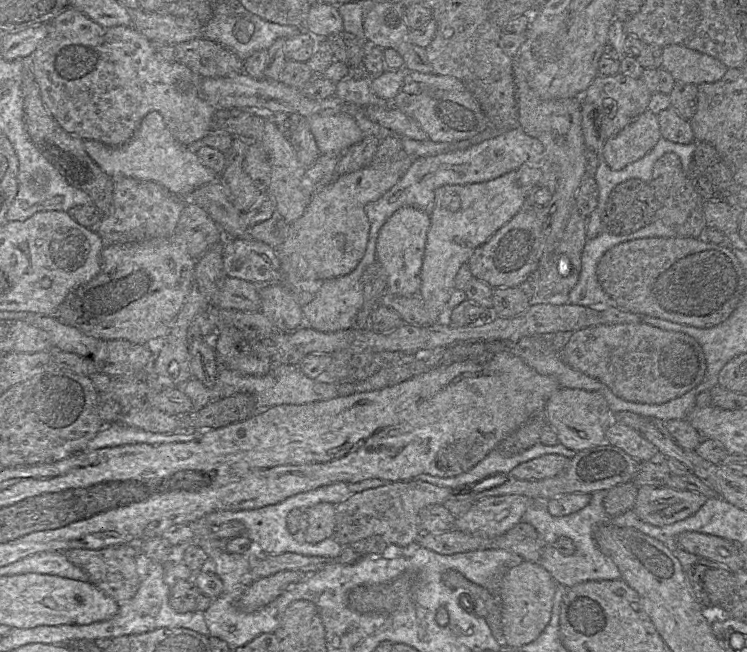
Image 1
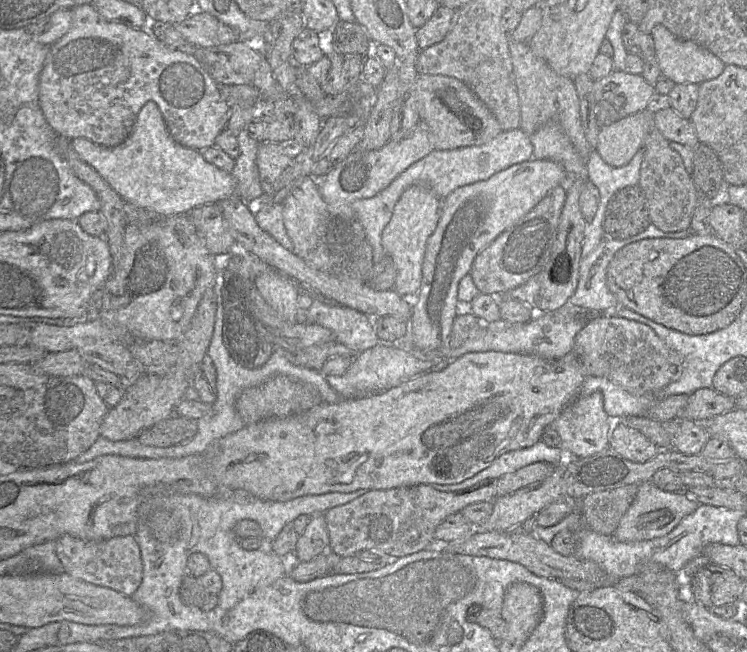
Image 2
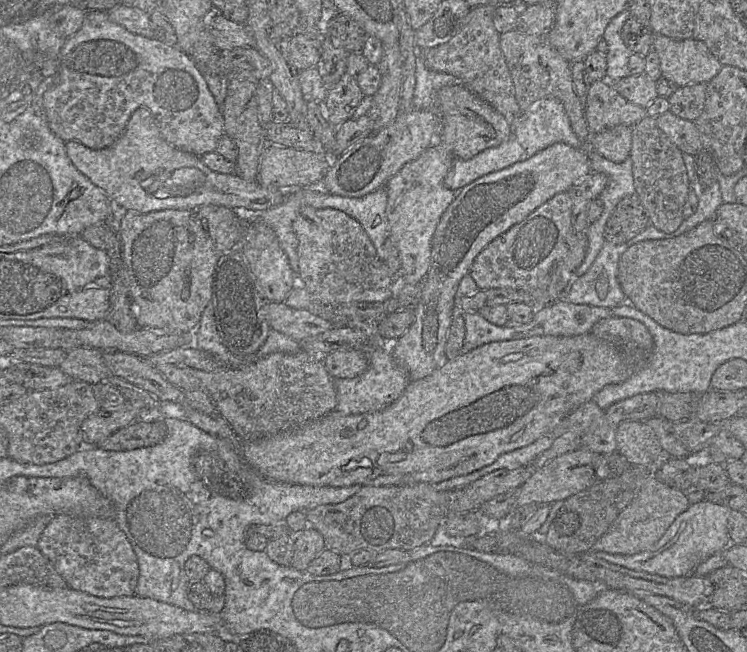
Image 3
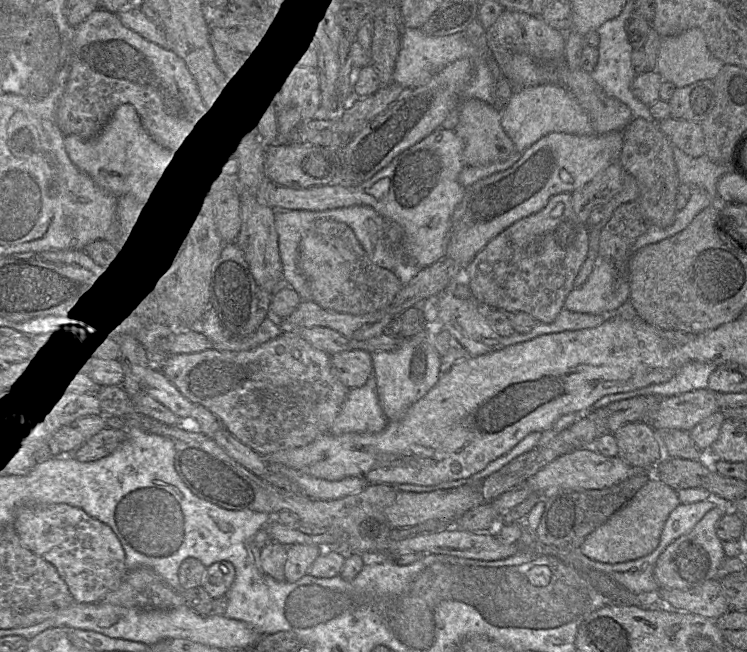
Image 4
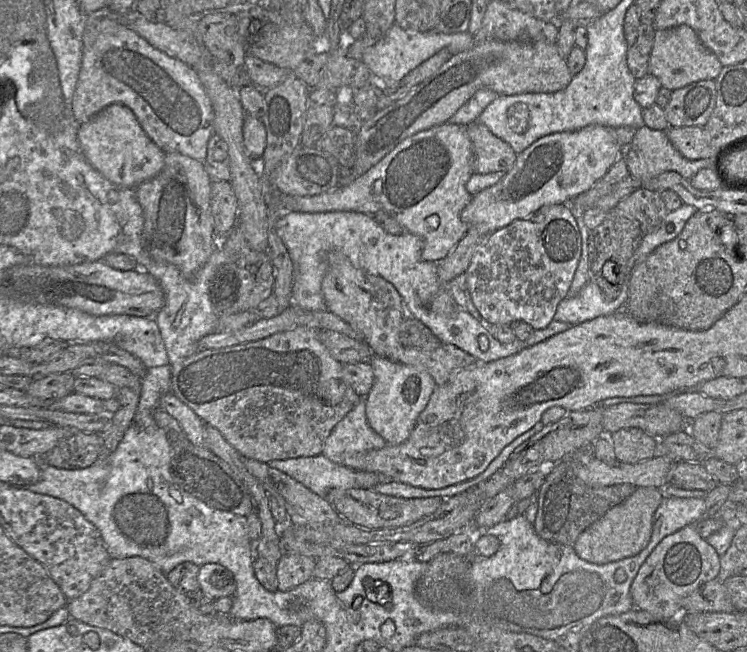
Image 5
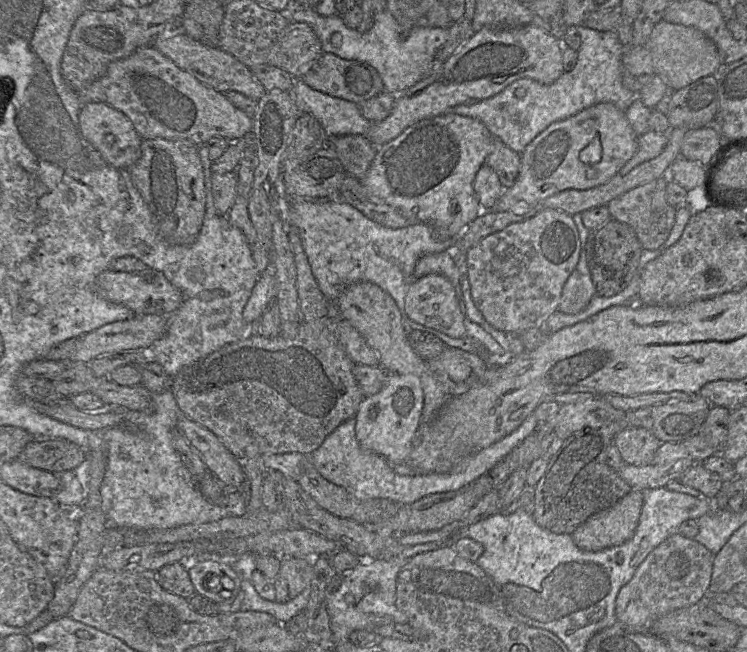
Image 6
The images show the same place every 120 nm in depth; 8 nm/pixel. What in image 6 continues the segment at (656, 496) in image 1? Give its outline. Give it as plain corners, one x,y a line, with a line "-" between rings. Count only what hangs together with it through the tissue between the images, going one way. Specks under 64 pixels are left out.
632,489
614,505
590,516
571,534
584,551
600,551
629,540
638,525
643,506
641,490

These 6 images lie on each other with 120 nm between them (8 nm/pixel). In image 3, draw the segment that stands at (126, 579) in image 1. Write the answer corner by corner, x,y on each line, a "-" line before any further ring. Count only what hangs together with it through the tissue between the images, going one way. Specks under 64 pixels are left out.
55,514
43,530
37,548
74,590
101,598
135,594
139,577
137,555
114,519

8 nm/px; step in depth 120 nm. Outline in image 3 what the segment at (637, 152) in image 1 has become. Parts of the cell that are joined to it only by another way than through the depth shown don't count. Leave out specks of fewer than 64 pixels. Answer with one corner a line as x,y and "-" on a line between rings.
618,125
605,129
590,137
593,149
605,159
622,163
631,151
632,126

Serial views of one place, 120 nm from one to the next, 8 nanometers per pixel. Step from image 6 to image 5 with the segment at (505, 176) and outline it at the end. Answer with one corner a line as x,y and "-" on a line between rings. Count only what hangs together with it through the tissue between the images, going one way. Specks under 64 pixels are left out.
478,120
466,126
473,147
473,172
508,172
516,161
512,147

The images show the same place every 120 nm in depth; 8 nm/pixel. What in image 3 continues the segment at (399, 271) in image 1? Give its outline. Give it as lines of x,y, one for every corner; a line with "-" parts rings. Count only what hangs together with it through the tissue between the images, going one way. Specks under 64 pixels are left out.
435,142
418,158
406,163
384,186
387,190
386,215
389,236
396,243
401,259
397,286
422,284
427,275
434,232
442,215
456,196
456,192
444,184
453,159
452,154

